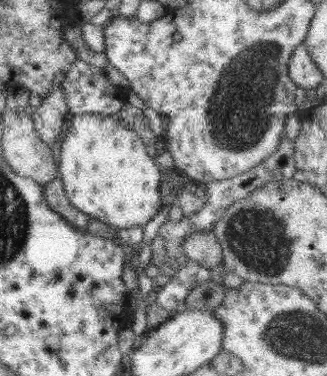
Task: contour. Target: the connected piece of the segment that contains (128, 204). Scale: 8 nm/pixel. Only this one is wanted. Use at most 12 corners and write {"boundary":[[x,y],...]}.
{"boundary":[[115,114],[73,115],[59,178],[117,230],[160,213],[163,170]]}

